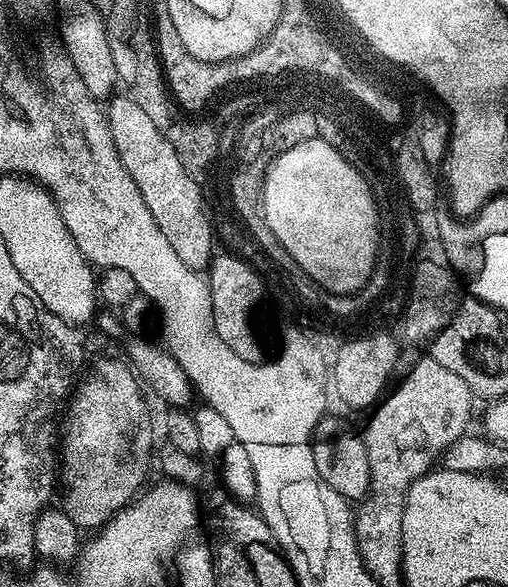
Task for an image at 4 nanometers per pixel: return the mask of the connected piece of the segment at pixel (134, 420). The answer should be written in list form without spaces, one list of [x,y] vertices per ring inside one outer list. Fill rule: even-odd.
[[[121,361],[97,363],[80,394],[79,389],[75,394],[68,434],[62,437],[62,508],[81,531],[99,530],[119,509],[131,505],[145,488],[148,464],[154,461],[152,417],[144,402],[145,390],[137,374]]]

